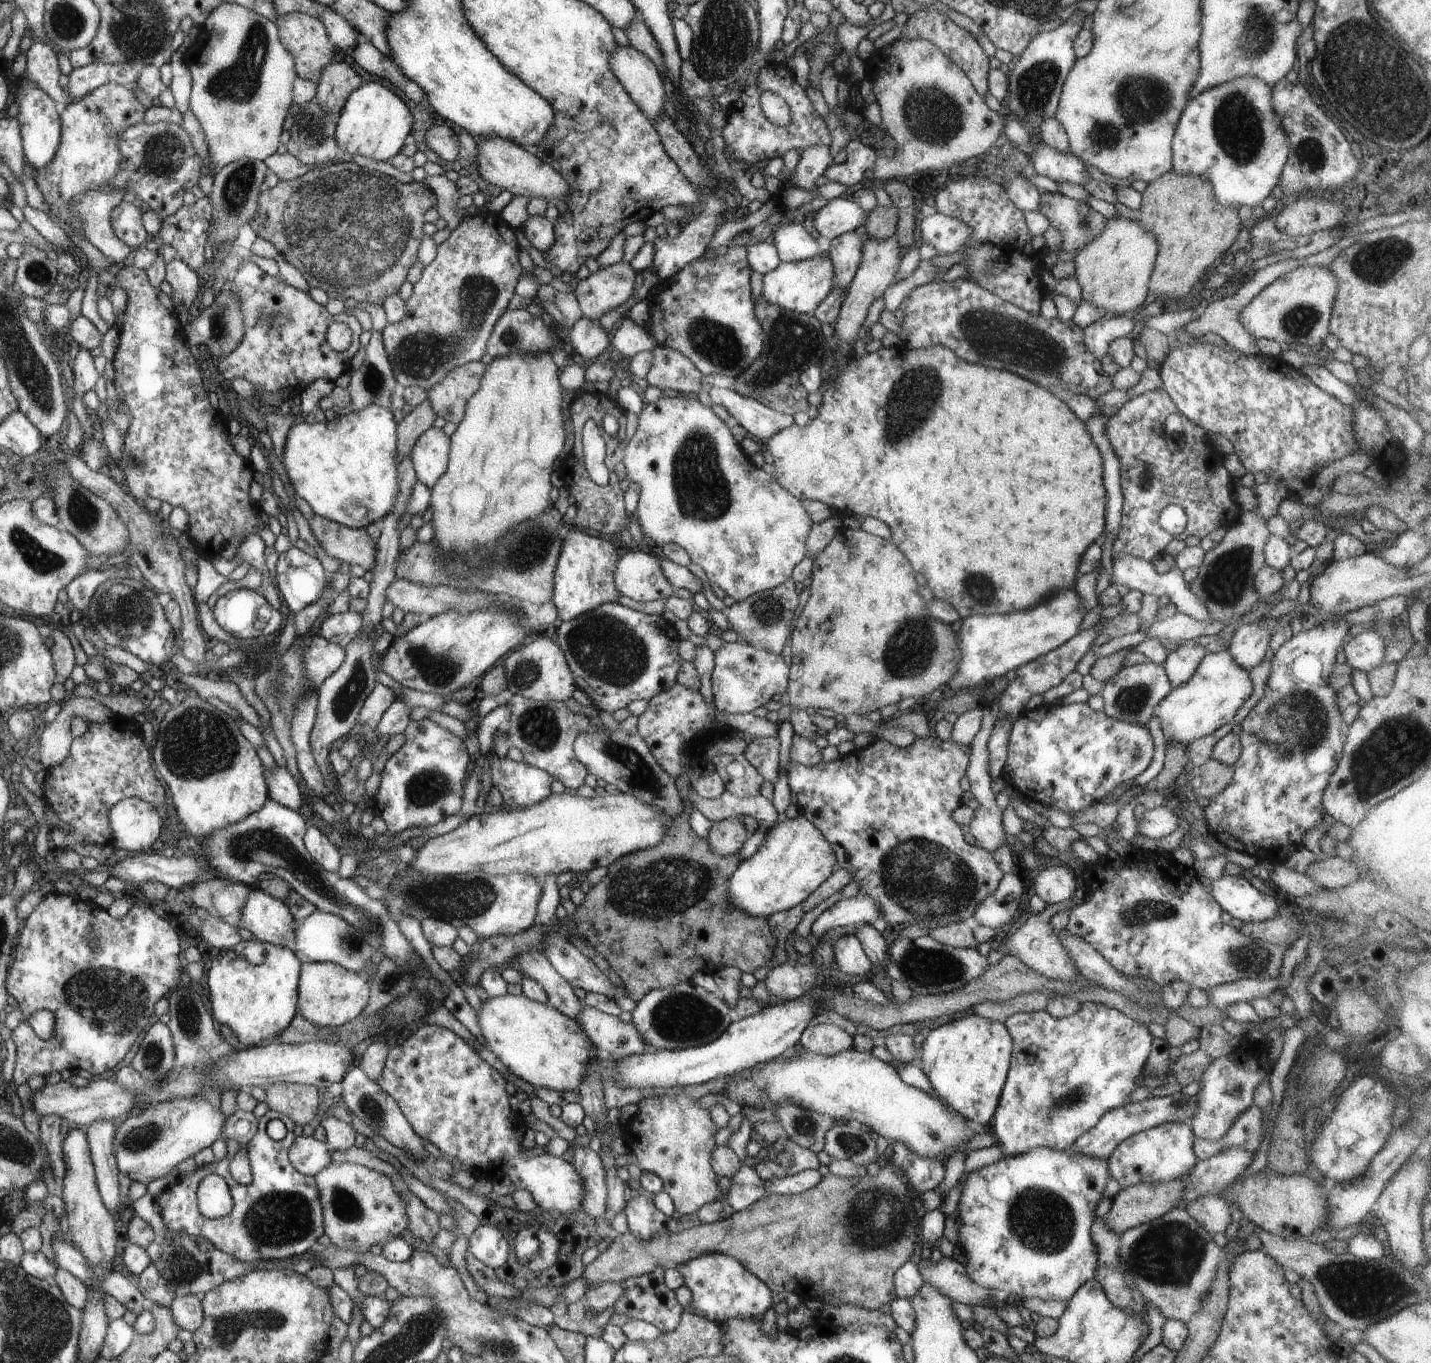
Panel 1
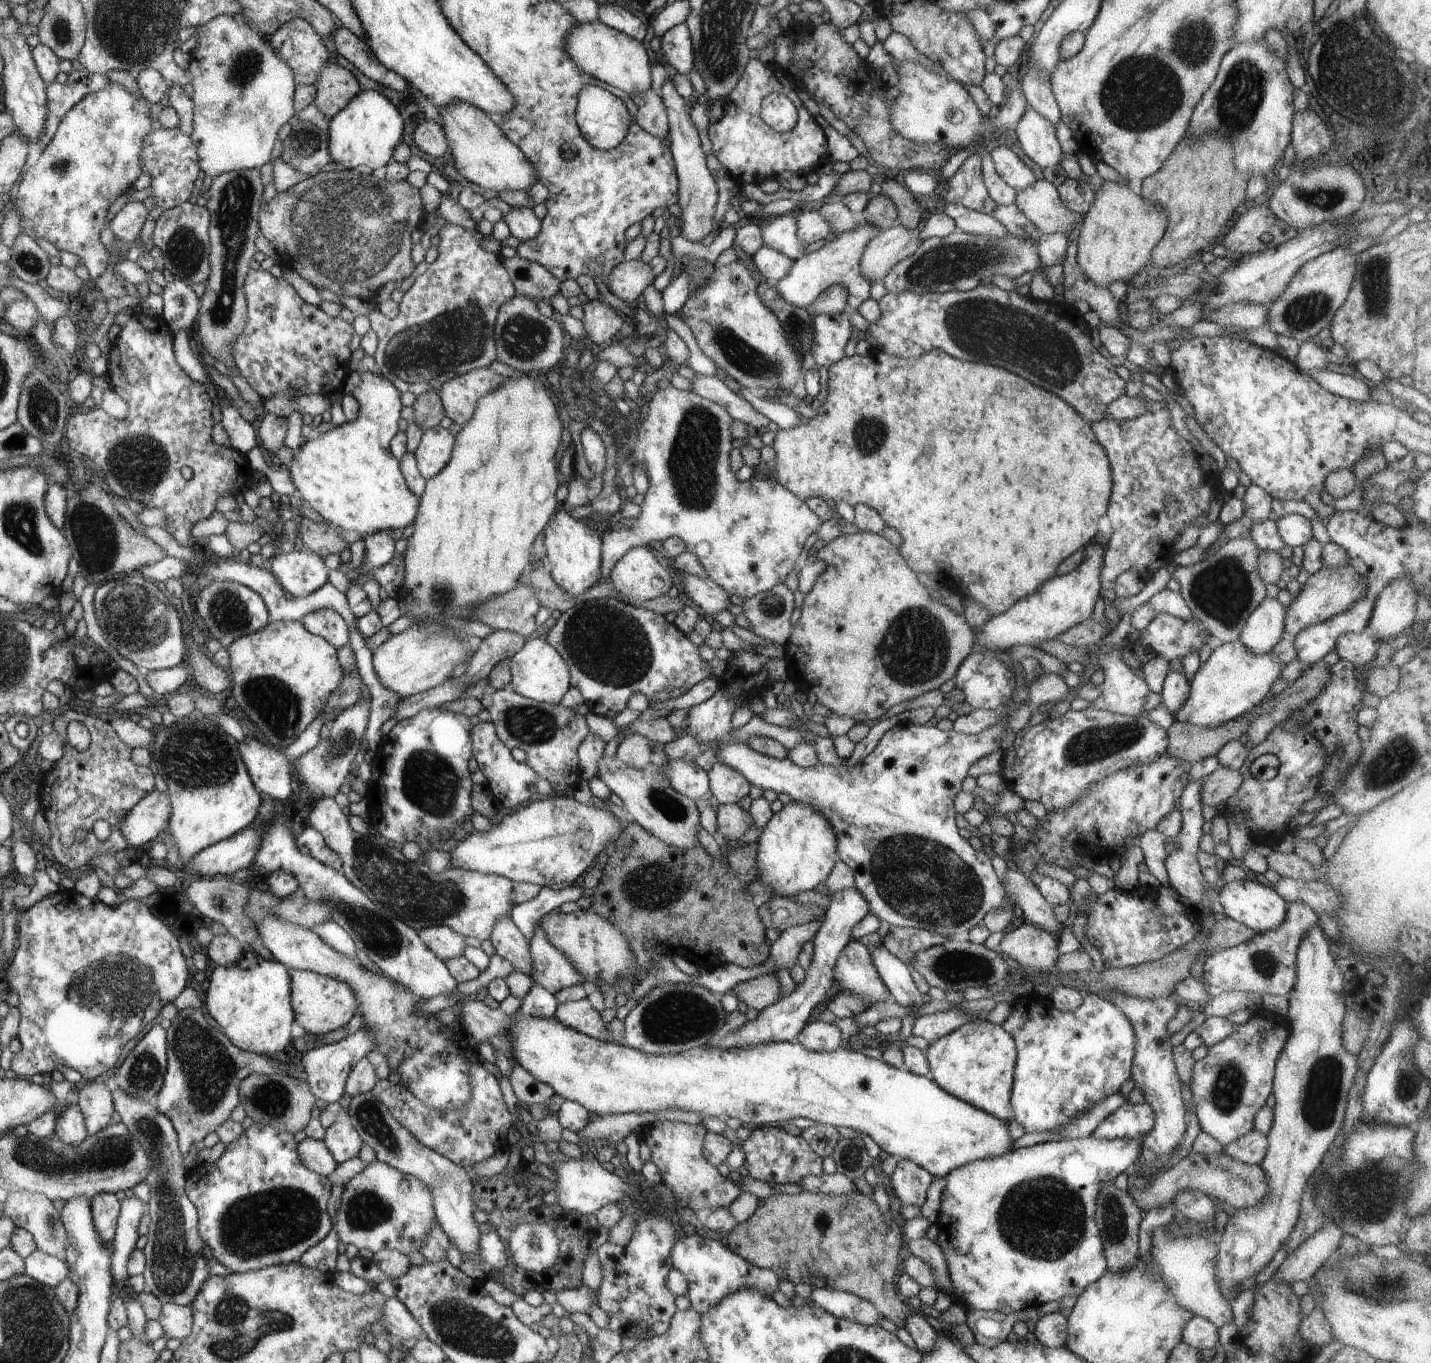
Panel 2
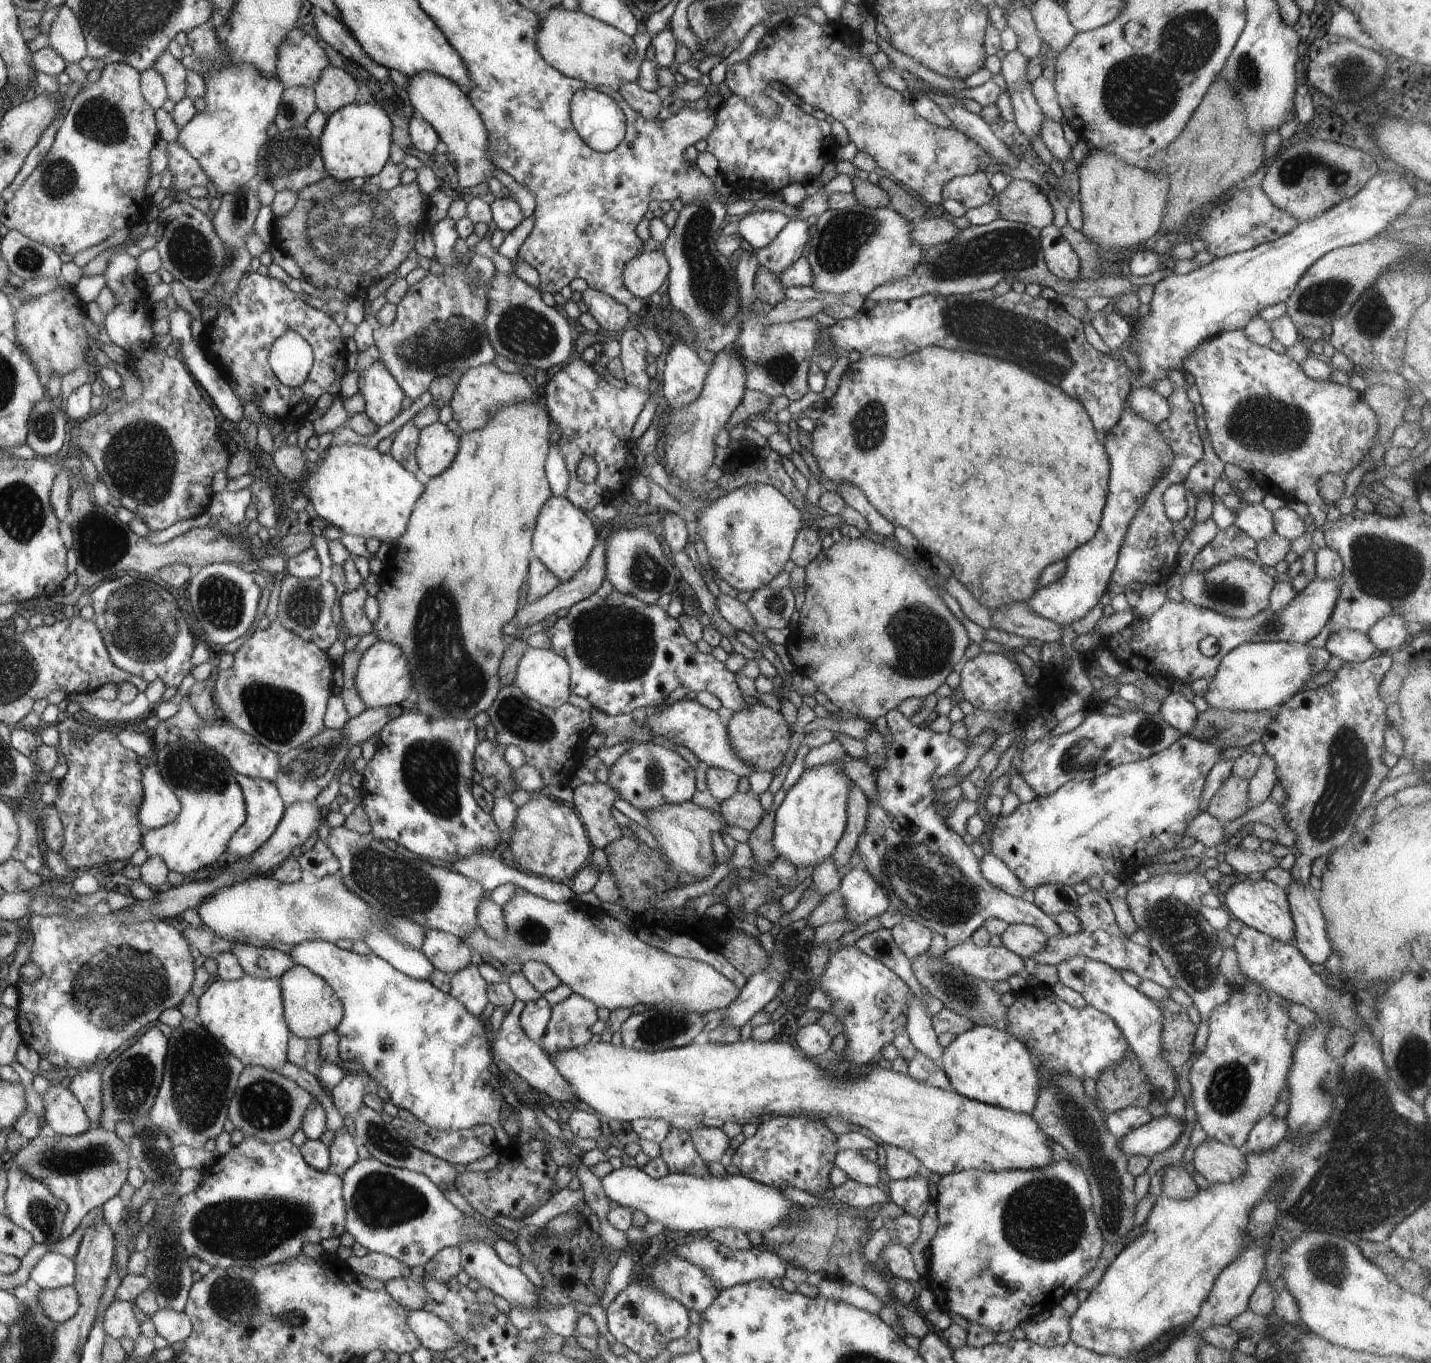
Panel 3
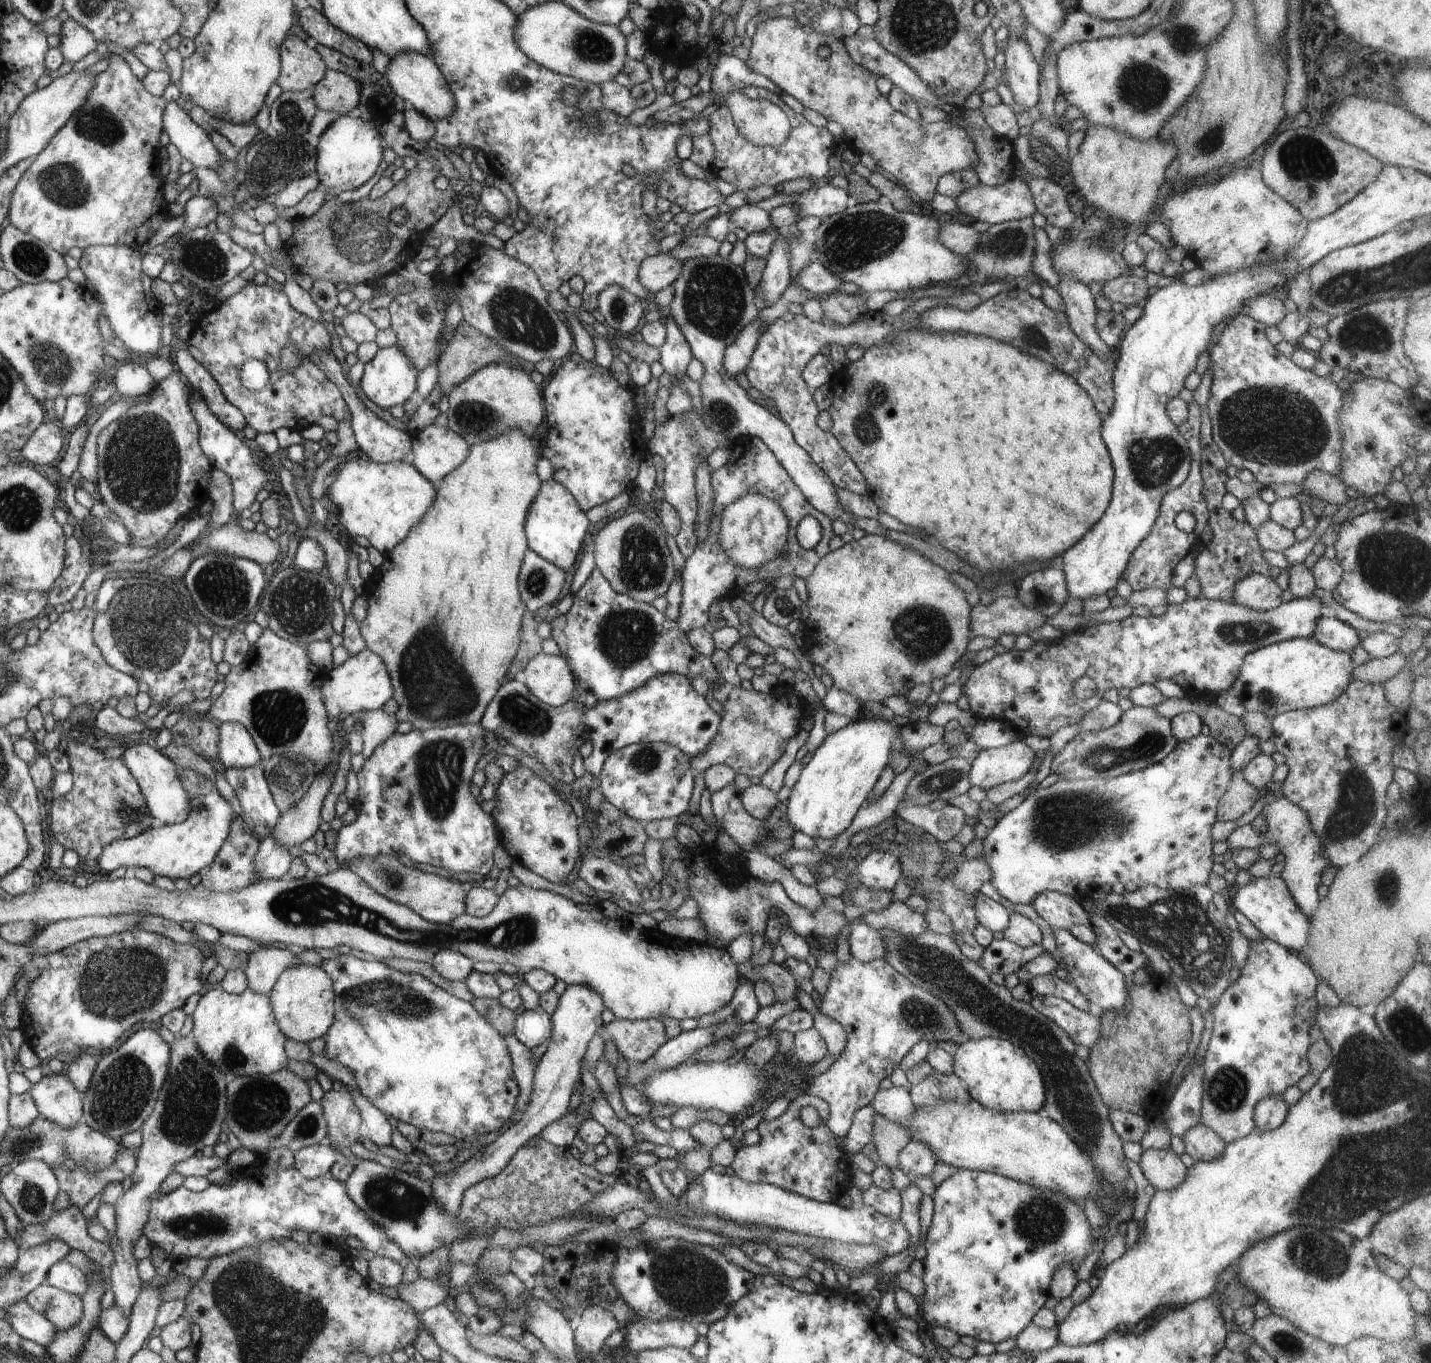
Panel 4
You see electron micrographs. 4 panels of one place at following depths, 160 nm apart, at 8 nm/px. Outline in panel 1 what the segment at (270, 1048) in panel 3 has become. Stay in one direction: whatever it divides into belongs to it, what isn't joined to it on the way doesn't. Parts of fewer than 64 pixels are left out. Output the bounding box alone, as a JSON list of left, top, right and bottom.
[206,939,300,1047]

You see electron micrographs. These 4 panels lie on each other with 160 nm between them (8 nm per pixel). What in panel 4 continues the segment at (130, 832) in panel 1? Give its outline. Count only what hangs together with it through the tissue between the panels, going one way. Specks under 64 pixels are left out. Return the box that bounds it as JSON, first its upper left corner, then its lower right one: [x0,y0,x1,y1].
[120,740,190,825]

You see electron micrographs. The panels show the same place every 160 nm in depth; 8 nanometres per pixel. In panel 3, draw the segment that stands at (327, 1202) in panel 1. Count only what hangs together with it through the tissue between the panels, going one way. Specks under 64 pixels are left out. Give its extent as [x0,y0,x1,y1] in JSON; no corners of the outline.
[342,1158,502,1269]

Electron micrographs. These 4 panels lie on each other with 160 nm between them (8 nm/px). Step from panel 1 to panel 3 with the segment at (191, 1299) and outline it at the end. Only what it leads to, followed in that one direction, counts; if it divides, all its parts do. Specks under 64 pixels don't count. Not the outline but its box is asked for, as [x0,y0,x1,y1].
[150,1308,193,1345]

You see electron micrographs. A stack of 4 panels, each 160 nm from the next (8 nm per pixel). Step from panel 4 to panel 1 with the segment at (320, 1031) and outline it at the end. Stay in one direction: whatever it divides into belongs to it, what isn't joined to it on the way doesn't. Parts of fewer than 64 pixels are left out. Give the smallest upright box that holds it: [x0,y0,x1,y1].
[298,962,372,1027]

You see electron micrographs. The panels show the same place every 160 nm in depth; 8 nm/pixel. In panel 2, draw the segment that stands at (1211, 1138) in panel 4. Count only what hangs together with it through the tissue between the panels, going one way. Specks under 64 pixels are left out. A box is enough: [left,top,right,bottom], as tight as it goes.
[1127,1150,1270,1214]

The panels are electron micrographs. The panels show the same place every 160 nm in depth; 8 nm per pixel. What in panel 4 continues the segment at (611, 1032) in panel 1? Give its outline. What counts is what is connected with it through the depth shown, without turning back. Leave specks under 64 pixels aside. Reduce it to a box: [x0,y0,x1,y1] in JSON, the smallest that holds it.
[431,985,606,1216]

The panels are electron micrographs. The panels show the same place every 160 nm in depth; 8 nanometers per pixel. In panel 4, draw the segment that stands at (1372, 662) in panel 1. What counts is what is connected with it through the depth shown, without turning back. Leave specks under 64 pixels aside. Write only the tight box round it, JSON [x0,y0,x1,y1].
[1313,617,1361,652]

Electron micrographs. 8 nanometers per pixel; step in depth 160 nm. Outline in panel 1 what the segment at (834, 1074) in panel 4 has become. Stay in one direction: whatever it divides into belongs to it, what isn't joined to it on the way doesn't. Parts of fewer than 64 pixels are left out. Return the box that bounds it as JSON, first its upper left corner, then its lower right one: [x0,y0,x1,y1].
[835,935,873,980]

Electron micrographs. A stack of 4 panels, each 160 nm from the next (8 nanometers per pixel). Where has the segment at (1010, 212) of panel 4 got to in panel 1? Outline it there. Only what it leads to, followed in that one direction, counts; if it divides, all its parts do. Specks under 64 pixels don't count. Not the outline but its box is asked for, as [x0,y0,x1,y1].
[1039,191,1106,254]

